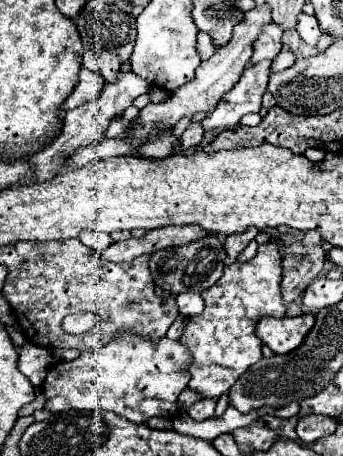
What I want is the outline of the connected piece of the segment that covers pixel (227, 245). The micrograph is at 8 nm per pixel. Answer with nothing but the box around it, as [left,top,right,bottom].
[224,229,256,257]

